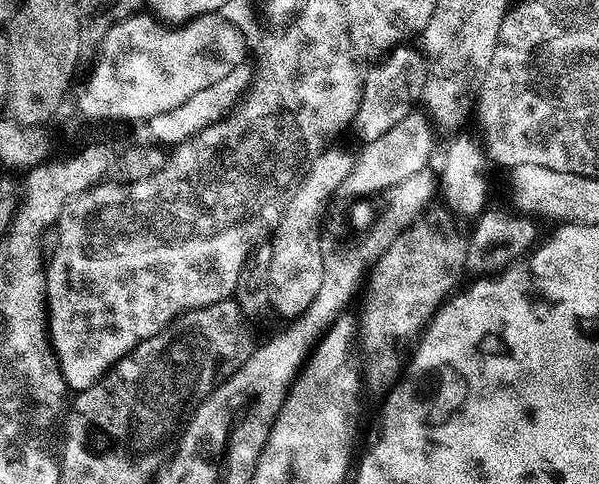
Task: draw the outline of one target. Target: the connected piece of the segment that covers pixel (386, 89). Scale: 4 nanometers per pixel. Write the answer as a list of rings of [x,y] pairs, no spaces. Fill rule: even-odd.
[[[396,47],[390,50],[382,60],[375,63],[380,63],[380,65],[372,64],[364,72],[363,90],[353,122],[353,128],[359,132],[360,142],[366,143],[373,139],[381,139],[385,131],[397,127],[397,123],[401,123],[401,119],[405,119],[405,115],[413,111],[414,105],[411,104],[422,94],[423,84],[427,78],[423,54],[418,48],[407,48],[411,47]]]

